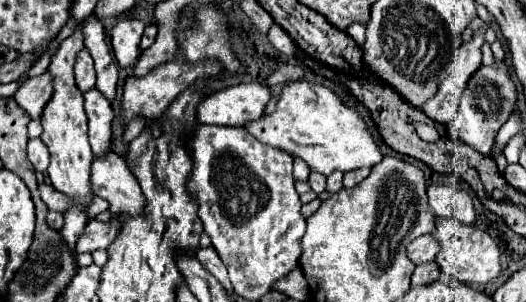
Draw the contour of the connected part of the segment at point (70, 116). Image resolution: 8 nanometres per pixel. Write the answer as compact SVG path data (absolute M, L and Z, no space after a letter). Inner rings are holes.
M79 25L71 37L67 37L57 55L53 57L51 65L49 65L49 73L53 77L53 87L55 93L51 97L51 101L47 103L43 115L41 115L41 123L43 123L43 143L47 145L49 153L51 153L51 163L47 167L47 175L51 179L51 185L61 191L63 195L67 195L71 199L71 207L63 213L65 223L59 229L63 241L67 243L67 247L73 251L75 257L75 243L79 239L79 235L83 233L89 217L85 215L85 209L89 207L89 203L93 201L95 193L91 189L91 163L93 163L93 153L87 141L87 115L83 109L83 93L75 87L75 79L73 79L73 65L75 65L75 57L77 53L83 49L83 25Z

